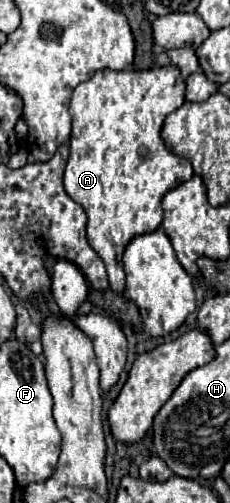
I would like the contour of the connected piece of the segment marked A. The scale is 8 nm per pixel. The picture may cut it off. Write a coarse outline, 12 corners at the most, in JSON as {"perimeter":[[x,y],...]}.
{"perimeter":[[173,64],[99,70],[71,96],[65,192],[125,290],[123,250],[195,172],[161,128]]}

